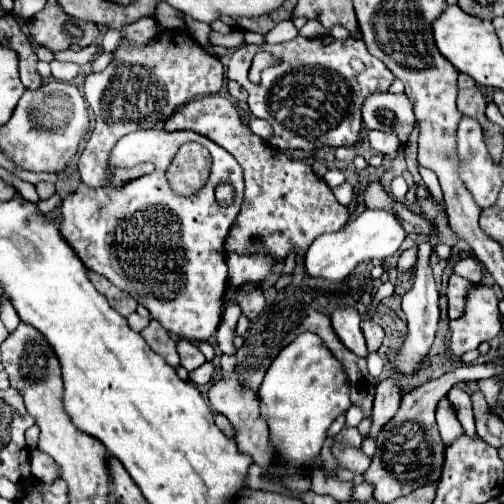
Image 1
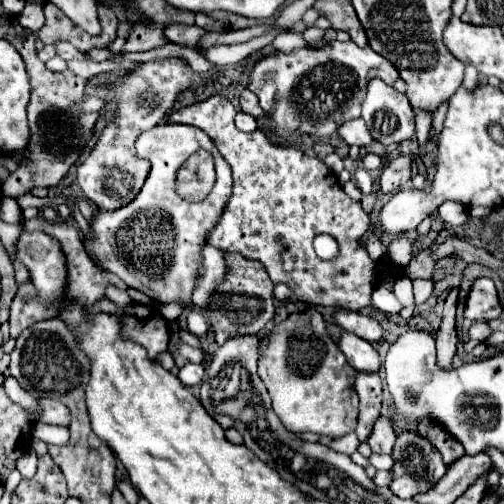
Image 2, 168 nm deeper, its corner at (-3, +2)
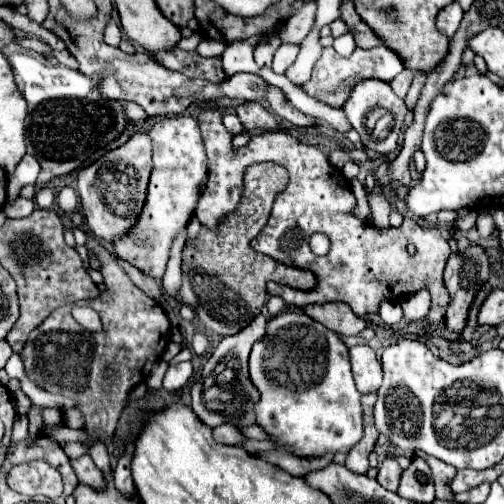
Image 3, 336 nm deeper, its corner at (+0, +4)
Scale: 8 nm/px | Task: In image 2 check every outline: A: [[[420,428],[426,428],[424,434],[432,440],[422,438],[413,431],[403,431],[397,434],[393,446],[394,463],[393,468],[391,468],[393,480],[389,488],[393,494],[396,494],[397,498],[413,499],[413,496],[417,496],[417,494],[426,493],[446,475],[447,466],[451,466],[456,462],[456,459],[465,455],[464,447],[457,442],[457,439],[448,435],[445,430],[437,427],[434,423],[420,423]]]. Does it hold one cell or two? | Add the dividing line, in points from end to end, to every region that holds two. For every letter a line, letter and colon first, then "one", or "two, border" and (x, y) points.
A: two, border (430, 441), (431, 445), (438, 452), (441, 461), (446, 466)

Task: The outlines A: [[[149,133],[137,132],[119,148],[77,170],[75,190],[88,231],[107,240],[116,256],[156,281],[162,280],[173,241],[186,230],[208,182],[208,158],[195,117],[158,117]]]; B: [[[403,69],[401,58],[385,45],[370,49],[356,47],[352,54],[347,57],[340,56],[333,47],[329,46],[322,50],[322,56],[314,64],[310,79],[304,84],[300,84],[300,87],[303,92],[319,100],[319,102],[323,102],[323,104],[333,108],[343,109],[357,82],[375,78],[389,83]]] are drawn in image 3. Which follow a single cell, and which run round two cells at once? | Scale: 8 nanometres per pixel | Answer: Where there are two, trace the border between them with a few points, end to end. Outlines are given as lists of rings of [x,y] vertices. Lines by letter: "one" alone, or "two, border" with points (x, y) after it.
A: two, border (148, 134), (151, 141), (152, 167), (144, 203), (130, 228), (116, 237), (112, 243)
B: one

